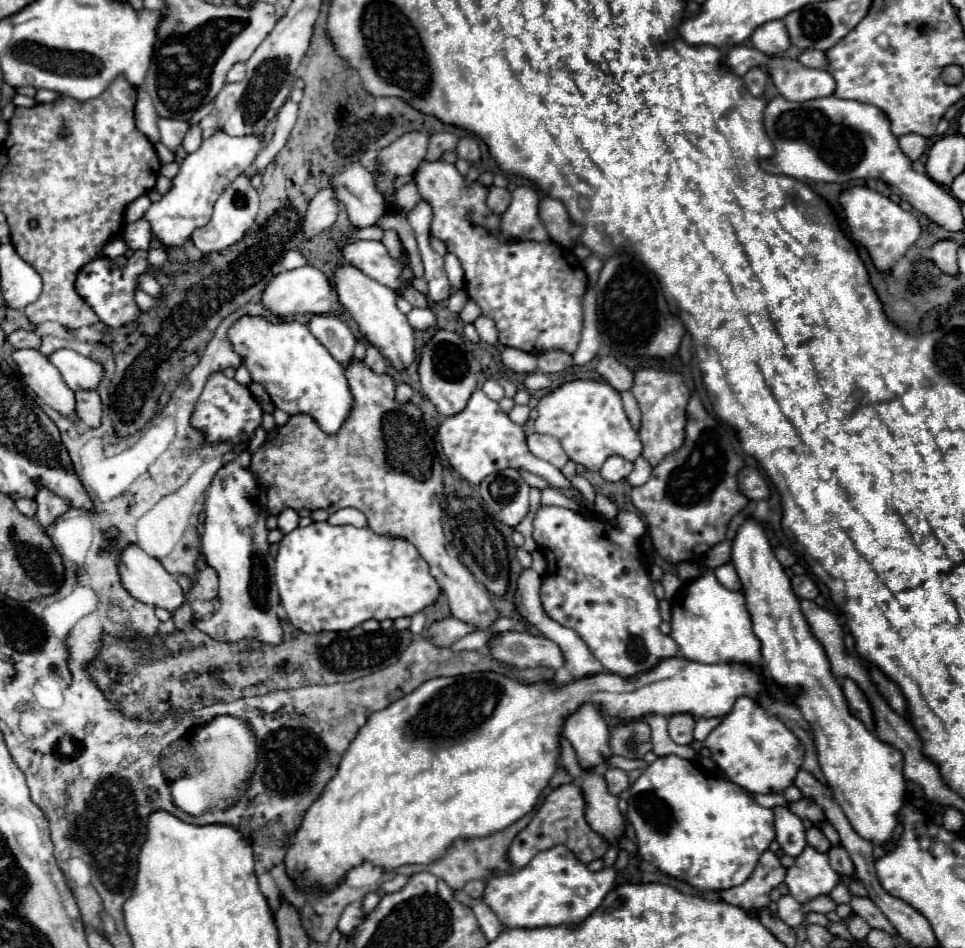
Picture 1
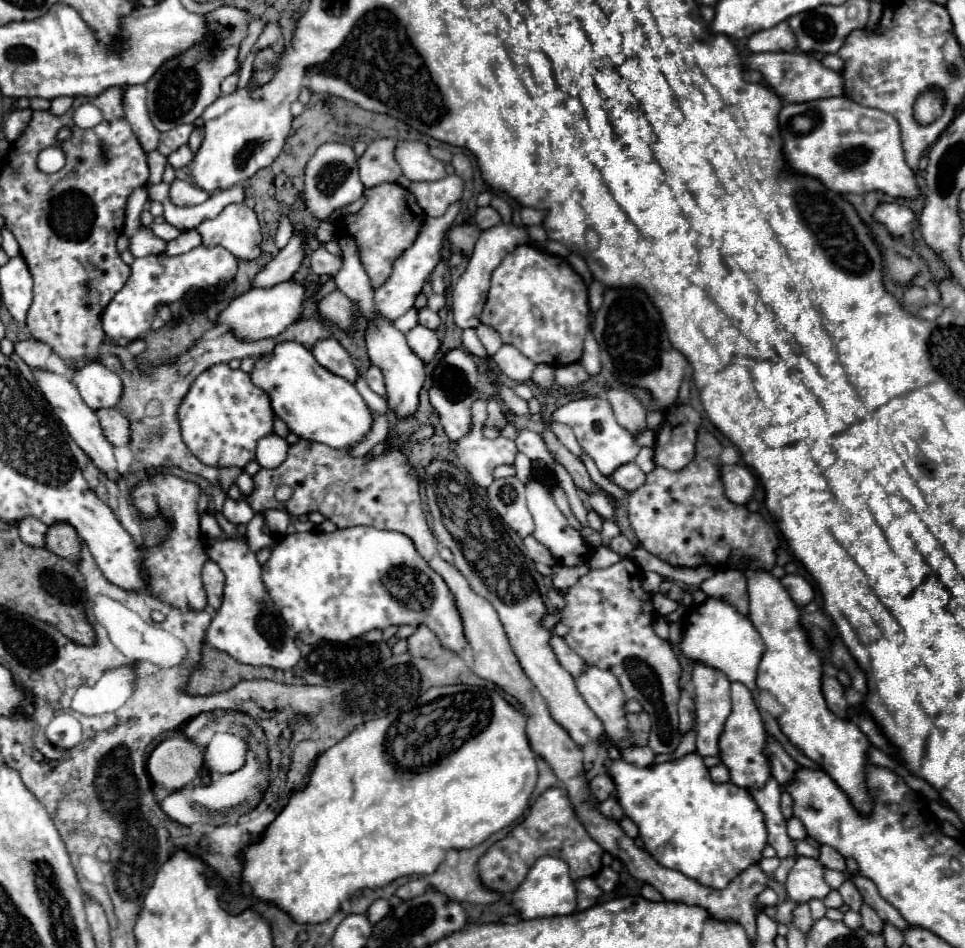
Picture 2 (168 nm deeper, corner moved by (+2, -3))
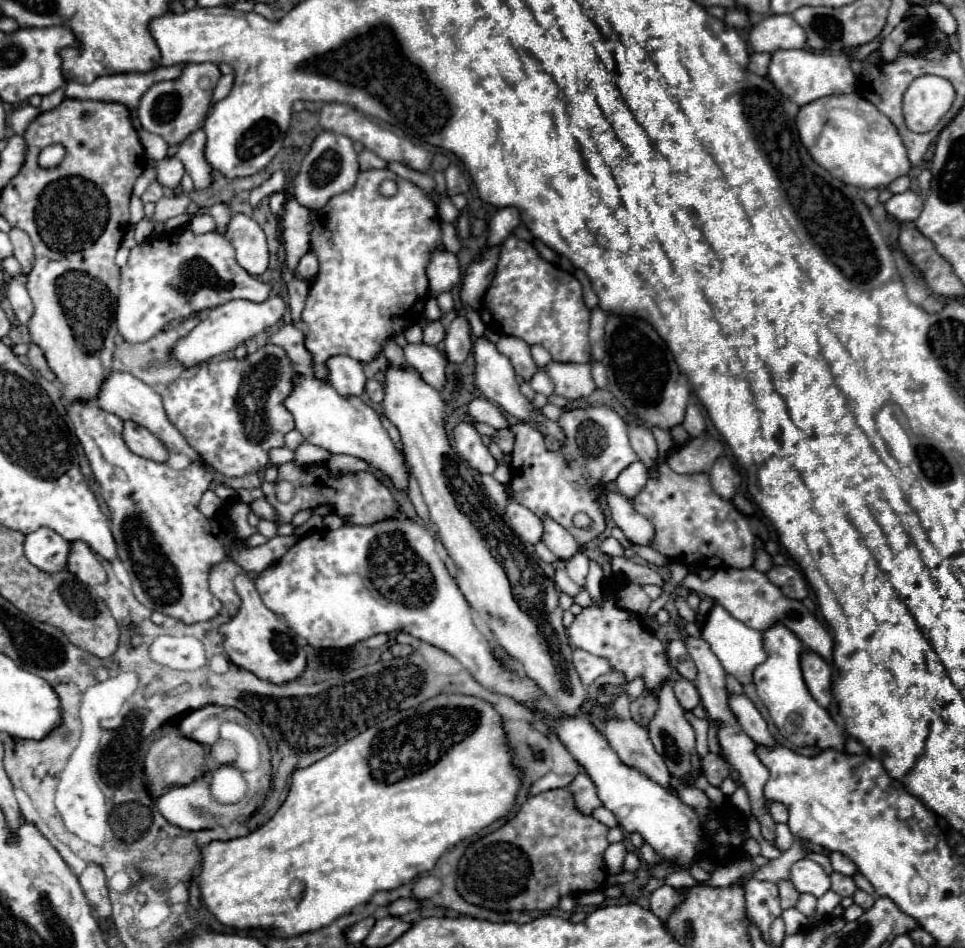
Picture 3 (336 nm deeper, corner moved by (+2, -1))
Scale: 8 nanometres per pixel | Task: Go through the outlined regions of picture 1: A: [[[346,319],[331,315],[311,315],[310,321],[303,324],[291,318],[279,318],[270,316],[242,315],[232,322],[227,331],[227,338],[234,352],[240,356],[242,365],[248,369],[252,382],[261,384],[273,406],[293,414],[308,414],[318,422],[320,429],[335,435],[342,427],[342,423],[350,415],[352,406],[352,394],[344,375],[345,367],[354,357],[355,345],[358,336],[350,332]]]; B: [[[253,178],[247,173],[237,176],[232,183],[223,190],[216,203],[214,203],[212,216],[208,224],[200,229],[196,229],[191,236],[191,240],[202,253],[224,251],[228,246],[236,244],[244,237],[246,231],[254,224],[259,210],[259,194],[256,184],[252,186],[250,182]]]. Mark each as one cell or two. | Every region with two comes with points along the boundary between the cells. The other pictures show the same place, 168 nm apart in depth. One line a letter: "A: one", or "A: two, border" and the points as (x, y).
A: two, border (307, 324), (309, 331), (344, 367)
B: one

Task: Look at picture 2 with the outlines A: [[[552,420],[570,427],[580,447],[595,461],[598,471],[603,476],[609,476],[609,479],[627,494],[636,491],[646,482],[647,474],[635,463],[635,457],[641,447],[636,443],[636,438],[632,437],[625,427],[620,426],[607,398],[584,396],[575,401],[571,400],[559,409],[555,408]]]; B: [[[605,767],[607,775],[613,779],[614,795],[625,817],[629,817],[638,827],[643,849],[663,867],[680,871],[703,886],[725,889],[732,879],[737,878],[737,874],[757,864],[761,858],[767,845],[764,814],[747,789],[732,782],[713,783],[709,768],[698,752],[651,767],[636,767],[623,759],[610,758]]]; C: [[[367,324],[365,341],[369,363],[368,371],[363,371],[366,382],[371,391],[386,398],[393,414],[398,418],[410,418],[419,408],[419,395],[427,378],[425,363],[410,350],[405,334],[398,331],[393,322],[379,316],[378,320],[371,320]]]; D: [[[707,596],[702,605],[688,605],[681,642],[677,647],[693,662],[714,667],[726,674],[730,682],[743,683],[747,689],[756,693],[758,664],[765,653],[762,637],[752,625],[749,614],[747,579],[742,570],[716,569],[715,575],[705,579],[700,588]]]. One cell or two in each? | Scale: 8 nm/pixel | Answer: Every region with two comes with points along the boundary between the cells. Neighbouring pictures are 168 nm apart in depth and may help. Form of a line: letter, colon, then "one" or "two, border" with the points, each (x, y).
A: two, border (634, 462), (625, 462), (609, 476)
B: one
C: two, border (369, 363), (373, 364), (383, 376), (385, 396)
D: two, border (707, 598), (709, 596), (720, 598), (746, 616)

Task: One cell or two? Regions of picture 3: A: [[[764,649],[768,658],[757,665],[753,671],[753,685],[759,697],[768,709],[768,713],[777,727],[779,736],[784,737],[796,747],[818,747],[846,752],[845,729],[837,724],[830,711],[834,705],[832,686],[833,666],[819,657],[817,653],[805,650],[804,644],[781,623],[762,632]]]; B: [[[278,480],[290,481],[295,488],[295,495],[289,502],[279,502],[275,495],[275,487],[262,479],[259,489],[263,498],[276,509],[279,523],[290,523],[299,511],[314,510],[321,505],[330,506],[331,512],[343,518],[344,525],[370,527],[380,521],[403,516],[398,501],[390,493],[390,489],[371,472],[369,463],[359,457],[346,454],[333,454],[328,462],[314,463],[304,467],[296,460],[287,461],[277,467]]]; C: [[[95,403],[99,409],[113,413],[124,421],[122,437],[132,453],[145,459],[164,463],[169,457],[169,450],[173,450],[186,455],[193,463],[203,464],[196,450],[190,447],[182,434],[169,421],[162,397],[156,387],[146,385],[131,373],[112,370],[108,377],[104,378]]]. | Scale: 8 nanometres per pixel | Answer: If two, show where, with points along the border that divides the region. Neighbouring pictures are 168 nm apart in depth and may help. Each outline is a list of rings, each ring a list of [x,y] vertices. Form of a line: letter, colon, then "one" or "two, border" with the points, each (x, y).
A: two, border (805, 650), (801, 654), (800, 659), (803, 680), (810, 695), (823, 707), (829, 709)
B: two, border (325, 463), (335, 472), (368, 470)
C: two, border (124, 421), (128, 419), (142, 424), (168, 450)

